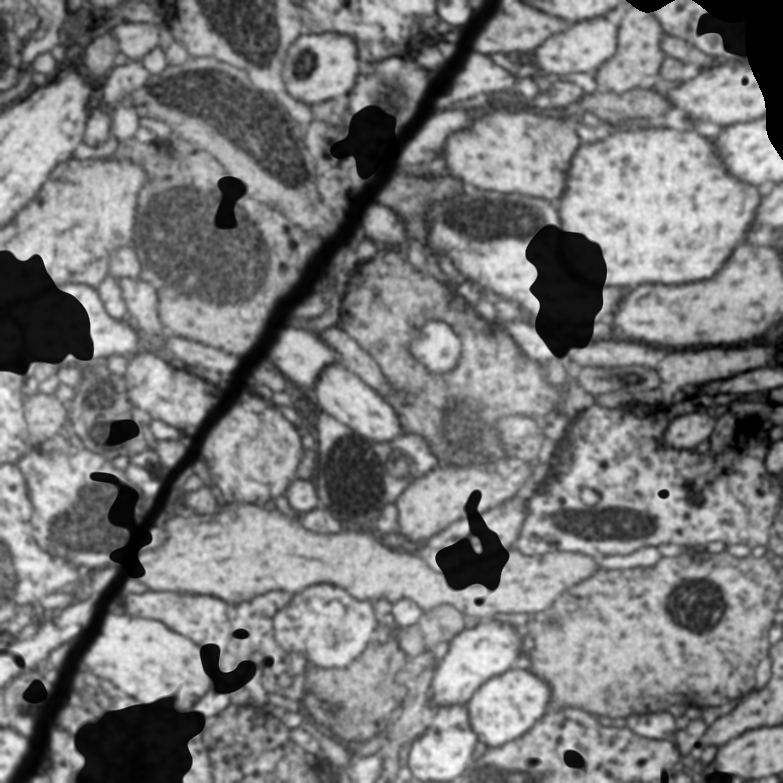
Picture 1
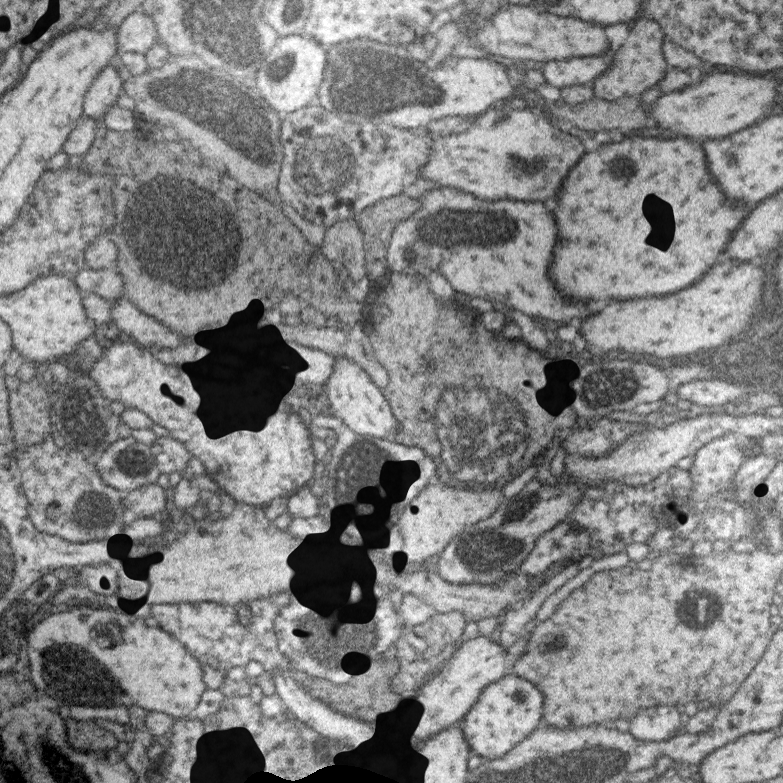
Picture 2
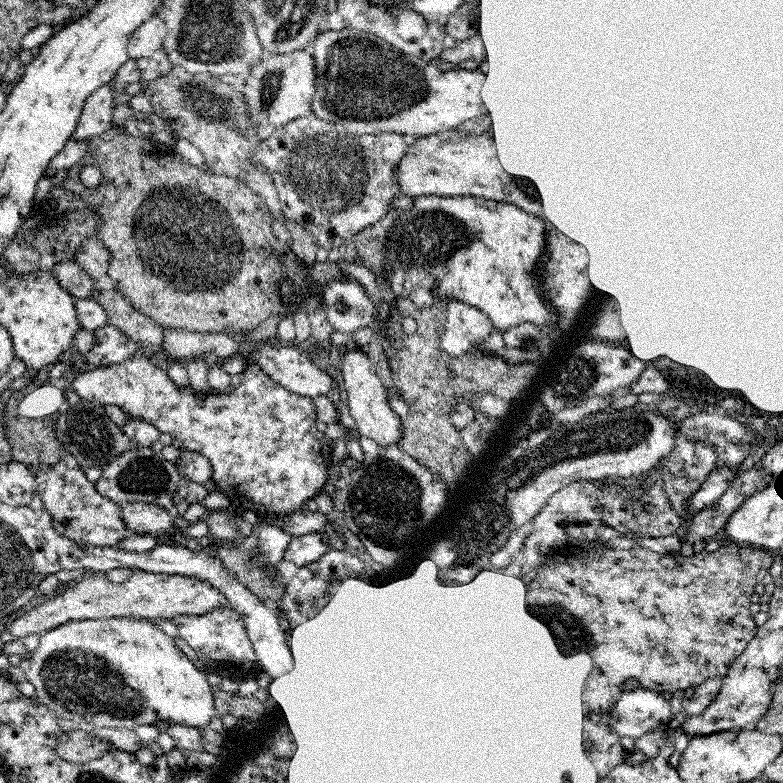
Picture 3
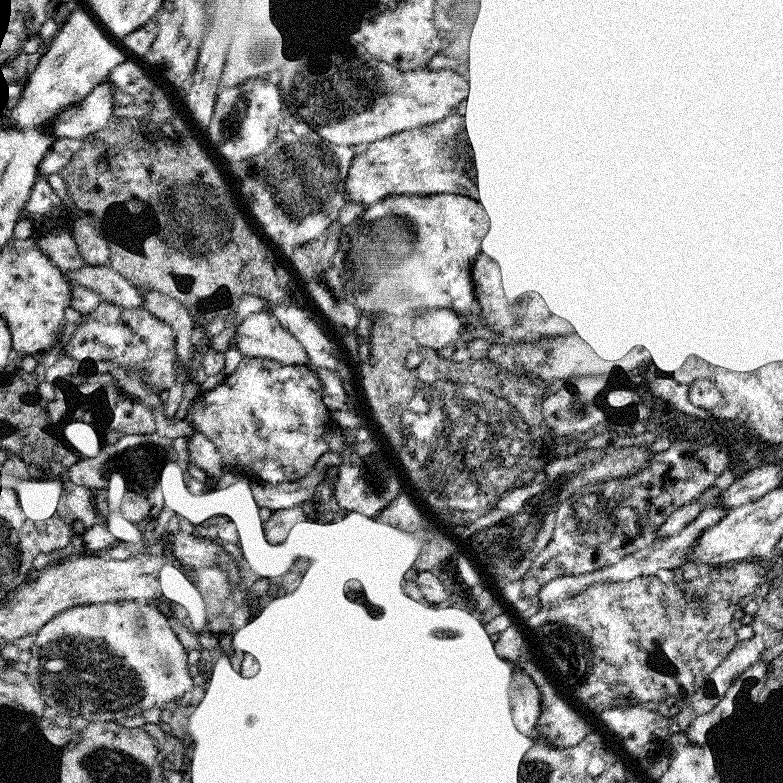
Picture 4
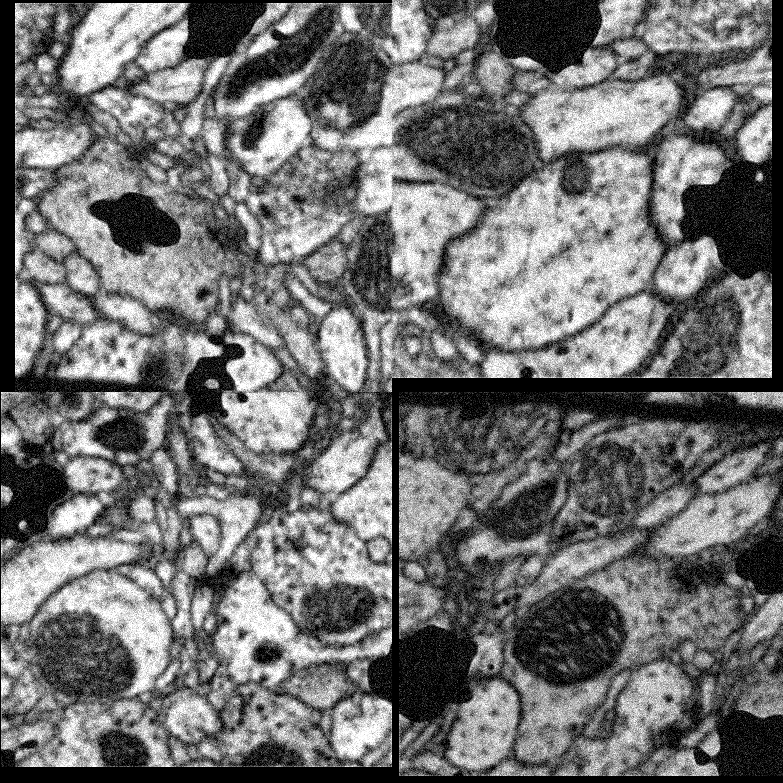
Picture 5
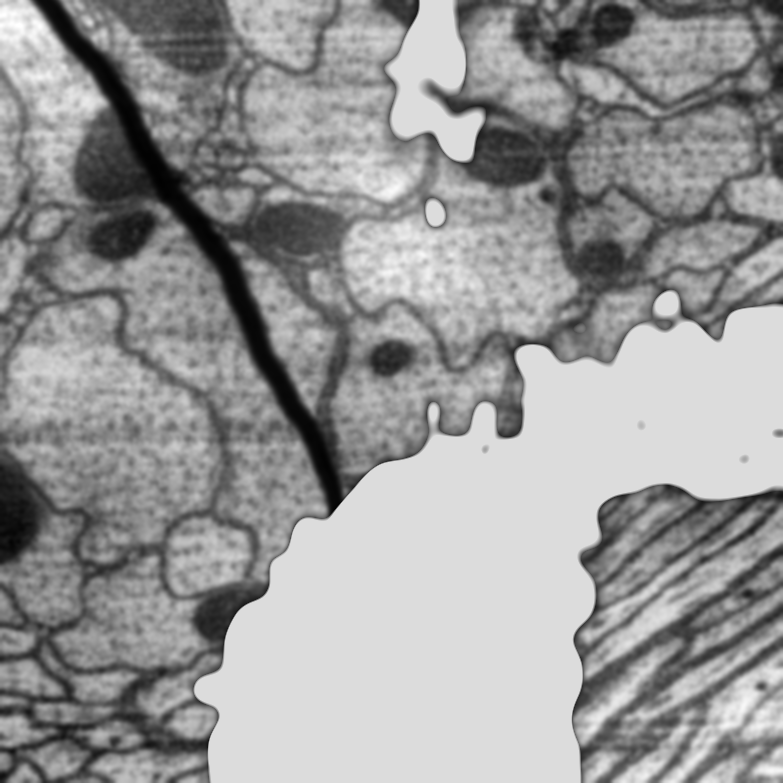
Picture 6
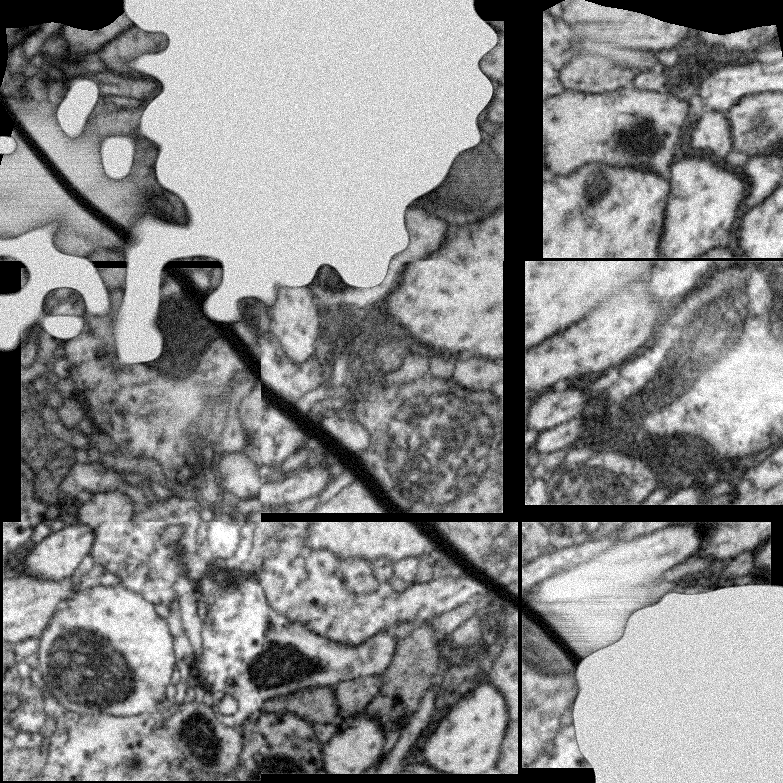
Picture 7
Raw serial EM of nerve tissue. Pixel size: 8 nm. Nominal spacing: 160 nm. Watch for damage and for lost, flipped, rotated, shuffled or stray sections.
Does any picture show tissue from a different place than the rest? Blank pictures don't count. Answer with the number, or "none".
6

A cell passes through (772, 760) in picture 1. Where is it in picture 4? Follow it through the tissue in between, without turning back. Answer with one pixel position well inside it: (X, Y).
(702, 781)

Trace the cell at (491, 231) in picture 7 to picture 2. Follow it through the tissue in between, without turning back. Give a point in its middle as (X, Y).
(639, 219)

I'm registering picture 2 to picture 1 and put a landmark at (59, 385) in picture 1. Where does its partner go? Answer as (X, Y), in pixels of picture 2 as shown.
(50, 380)

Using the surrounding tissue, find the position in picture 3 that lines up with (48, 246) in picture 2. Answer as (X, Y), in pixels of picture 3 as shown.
(53, 250)

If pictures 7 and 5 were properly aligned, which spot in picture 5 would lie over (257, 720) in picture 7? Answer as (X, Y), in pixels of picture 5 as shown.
(249, 703)

